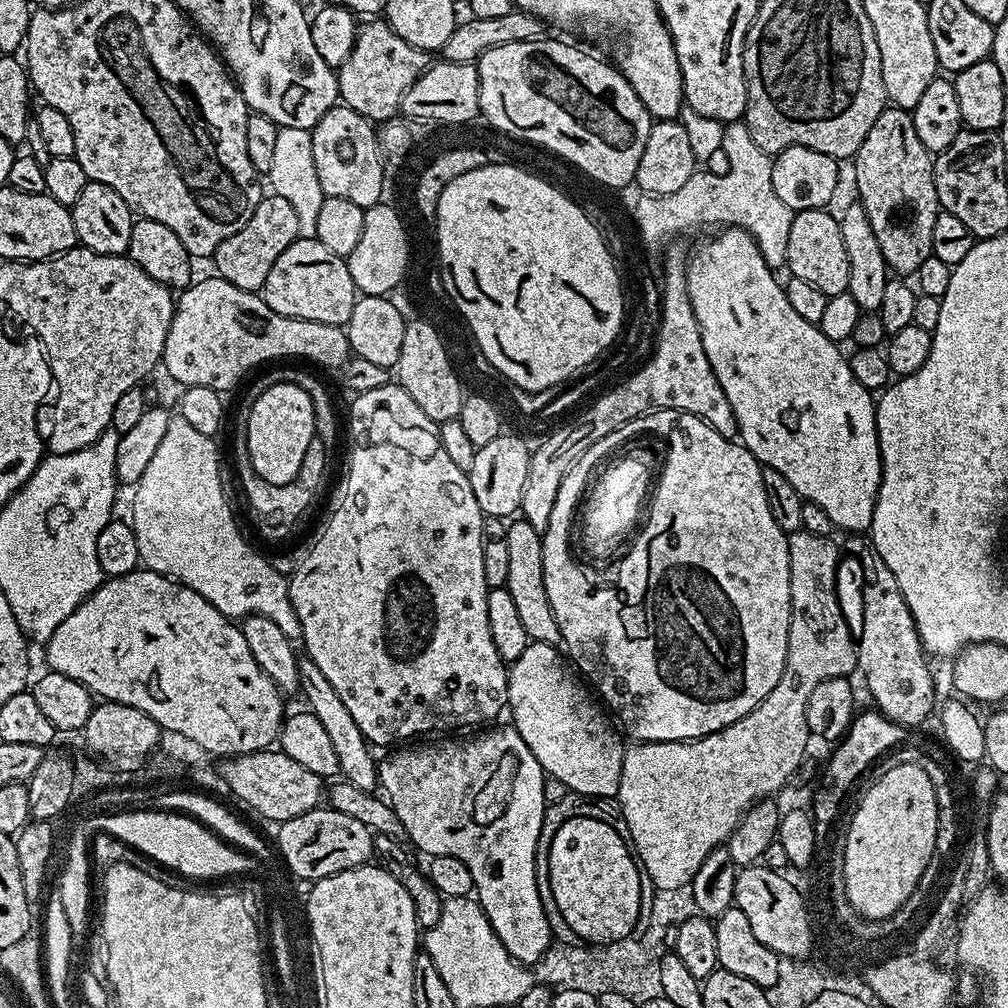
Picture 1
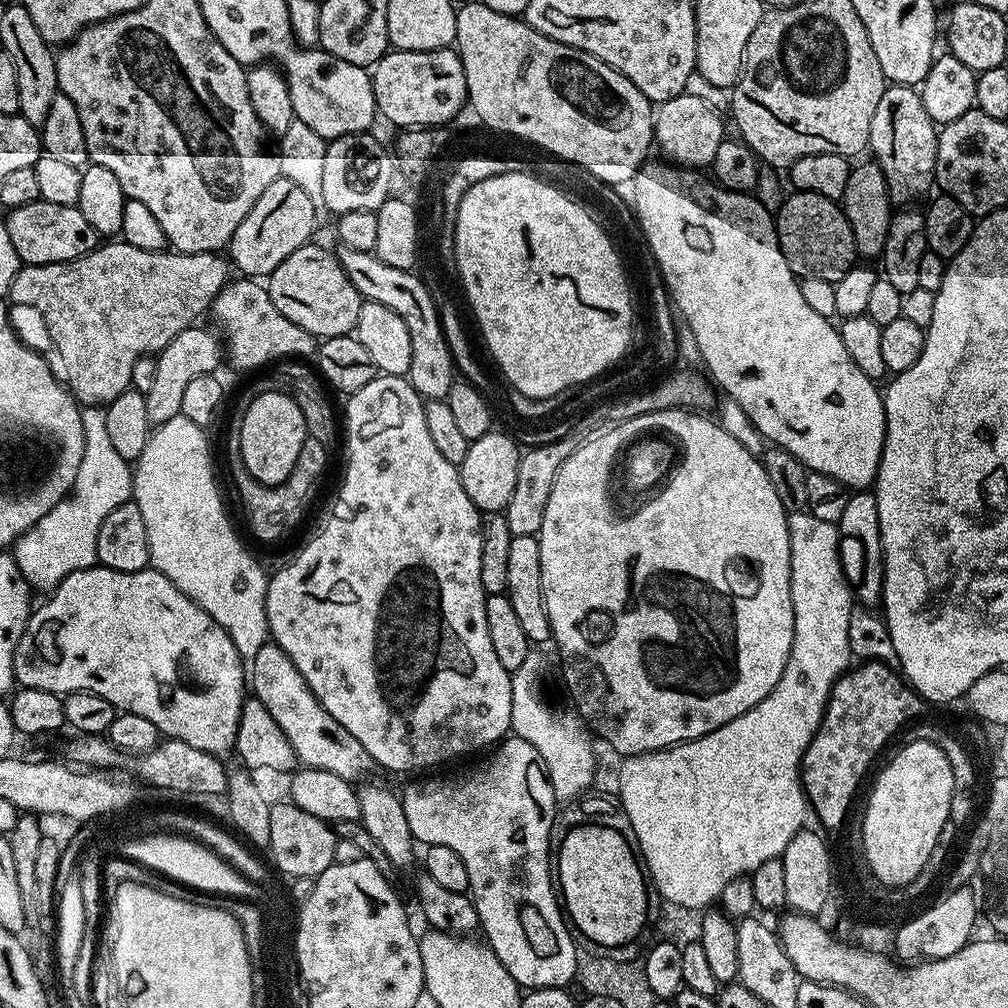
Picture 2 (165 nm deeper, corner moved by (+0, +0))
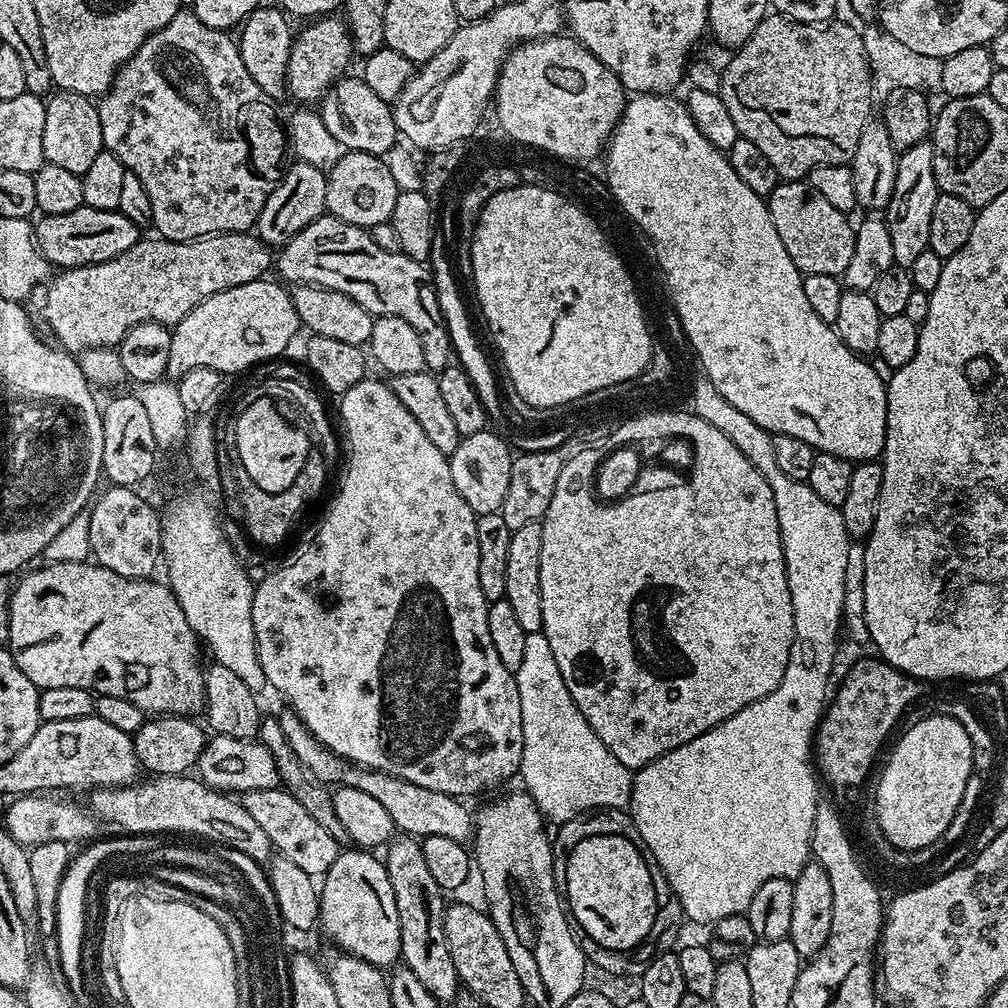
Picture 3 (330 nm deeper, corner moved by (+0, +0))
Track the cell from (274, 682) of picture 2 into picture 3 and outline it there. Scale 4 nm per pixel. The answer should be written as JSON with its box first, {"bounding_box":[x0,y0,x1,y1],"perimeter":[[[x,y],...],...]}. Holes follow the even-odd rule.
{"bounding_box":[278,710,474,842],"perimeter":[[[284,710],[284,713],[279,713],[278,719],[283,732],[286,733],[286,740],[290,742],[290,746],[294,749],[294,754],[298,754],[298,758],[306,766],[306,770],[310,770],[310,774],[314,774],[314,778],[318,778],[326,786],[343,786],[366,790],[366,794],[372,795],[385,808],[386,814],[390,814],[393,829],[399,830],[403,835],[417,838],[442,834],[442,838],[454,838],[461,842],[468,842],[473,839],[474,816],[471,811],[468,813],[468,808],[464,805],[467,803],[463,799],[447,796],[438,790],[426,790],[426,786],[414,786],[414,782],[406,782],[397,776],[387,776],[385,772],[374,772],[371,768],[361,768],[360,765],[354,764],[350,760],[344,760],[338,754],[331,752],[326,746],[322,746],[322,742],[318,742],[318,738],[314,738],[314,734],[310,734],[310,730],[291,710]]]}

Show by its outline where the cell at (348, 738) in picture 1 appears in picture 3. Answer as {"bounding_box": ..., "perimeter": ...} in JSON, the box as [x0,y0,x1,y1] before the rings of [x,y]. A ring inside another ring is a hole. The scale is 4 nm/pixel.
{"bounding_box":[382,835,462,1002],"perimeter":[[[397,835],[387,845],[388,853],[382,856],[384,869],[390,878],[390,890],[394,890],[394,906],[398,906],[400,923],[400,960],[403,967],[414,970],[418,982],[441,1002],[452,1000],[462,985],[454,970],[454,958],[450,958],[450,946],[446,946],[444,929],[445,893],[434,882],[420,840],[414,836]]]}

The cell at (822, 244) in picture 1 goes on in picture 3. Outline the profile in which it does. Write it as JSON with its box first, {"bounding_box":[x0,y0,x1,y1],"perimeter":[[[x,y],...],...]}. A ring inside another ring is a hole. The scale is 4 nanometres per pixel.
{"bounding_box":[766,180,856,277],"perimeter":[[[799,180],[777,183],[776,189],[767,196],[766,203],[774,230],[778,230],[778,238],[782,238],[782,246],[786,246],[790,262],[794,262],[801,274],[843,277],[854,254],[856,237],[853,221],[848,221],[849,217],[845,213],[834,210],[834,206],[830,206],[830,202],[826,202],[818,190]]]}

